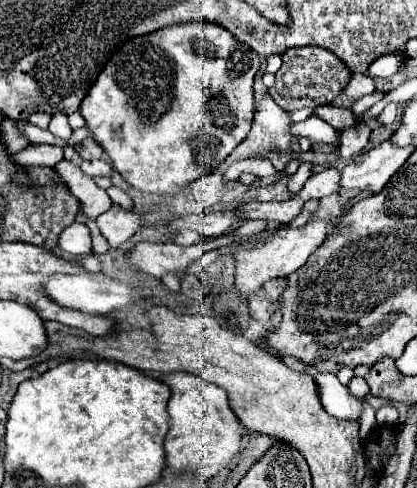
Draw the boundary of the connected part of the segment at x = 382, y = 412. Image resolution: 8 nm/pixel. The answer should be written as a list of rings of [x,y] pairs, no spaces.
[[[383,404],[383,406],[377,410],[377,422],[379,422],[381,426],[395,426],[395,424],[397,424],[397,410],[395,410],[395,406]]]

